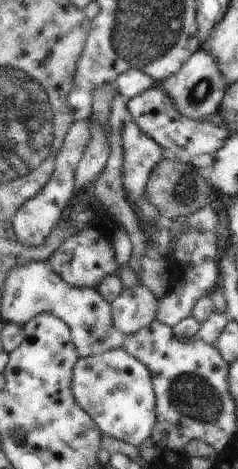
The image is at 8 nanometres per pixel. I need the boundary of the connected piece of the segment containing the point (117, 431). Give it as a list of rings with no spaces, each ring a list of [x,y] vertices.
[[[122,347],[103,354],[79,357],[73,368],[72,390],[78,404],[94,419],[104,435],[114,436],[144,450],[155,425],[155,392],[151,372]]]

